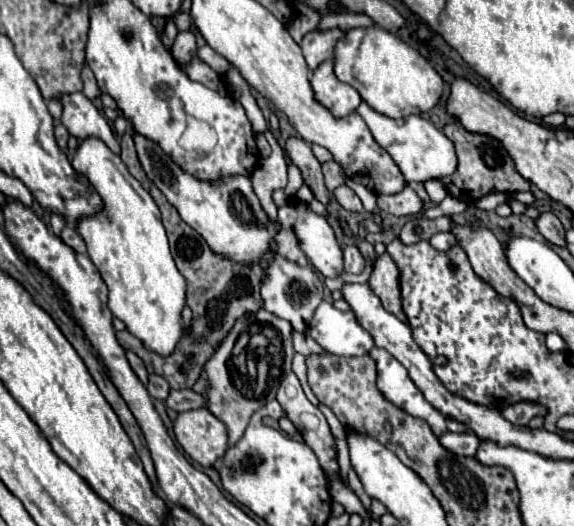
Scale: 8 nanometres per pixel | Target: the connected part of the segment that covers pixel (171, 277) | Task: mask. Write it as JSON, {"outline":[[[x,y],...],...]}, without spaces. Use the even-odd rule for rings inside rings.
{"outline":[[[96,138],[80,142],[72,166],[92,182],[104,200],[104,212],[82,218],[76,230],[86,242],[92,264],[108,286],[108,308],[146,350],[168,358],[184,334],[182,310],[186,306],[186,280],[170,254],[160,210],[152,196],[122,164],[120,156],[104,142]]]}

